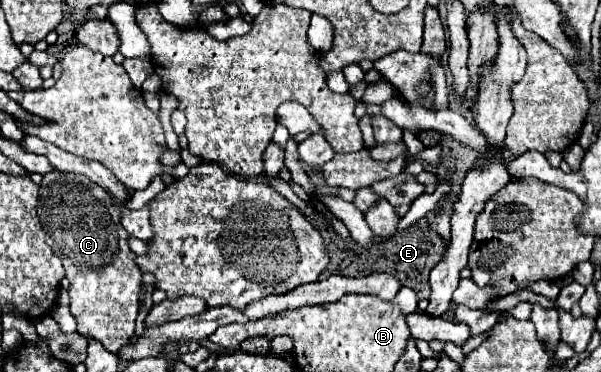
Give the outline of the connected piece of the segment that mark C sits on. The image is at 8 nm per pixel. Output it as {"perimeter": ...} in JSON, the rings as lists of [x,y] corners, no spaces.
{"perimeter":[[[53,169],[43,175],[37,215],[47,233],[47,245],[61,259],[65,277],[71,281],[69,307],[77,319],[77,333],[101,341],[111,353],[119,351],[135,333],[141,291],[141,271],[129,249],[119,207],[85,175]]]}

